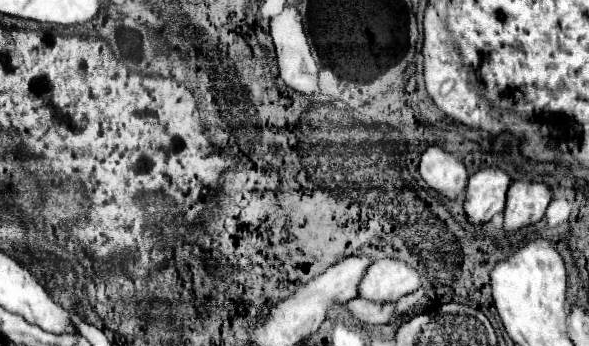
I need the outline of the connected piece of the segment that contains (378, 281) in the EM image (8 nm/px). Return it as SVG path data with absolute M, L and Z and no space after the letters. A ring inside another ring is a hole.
M385 257L373 263L361 281L361 297L373 301L395 301L423 285L423 275L403 259Z

